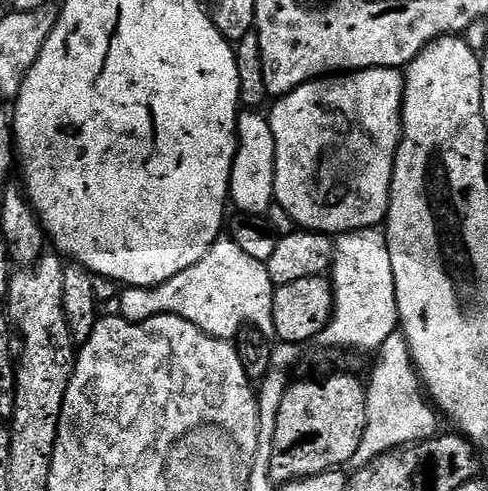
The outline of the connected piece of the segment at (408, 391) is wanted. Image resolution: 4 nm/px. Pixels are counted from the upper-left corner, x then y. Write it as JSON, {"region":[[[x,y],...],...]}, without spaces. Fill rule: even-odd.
{"region":[[[396,330],[379,349],[377,364],[368,379],[367,420],[361,444],[351,459],[354,469],[361,469],[385,452],[408,444],[430,440],[440,428],[438,413],[422,396],[423,387],[415,360],[412,358],[408,335]],[[421,396],[421,397],[420,397]],[[439,419],[439,420],[438,420]]]}

